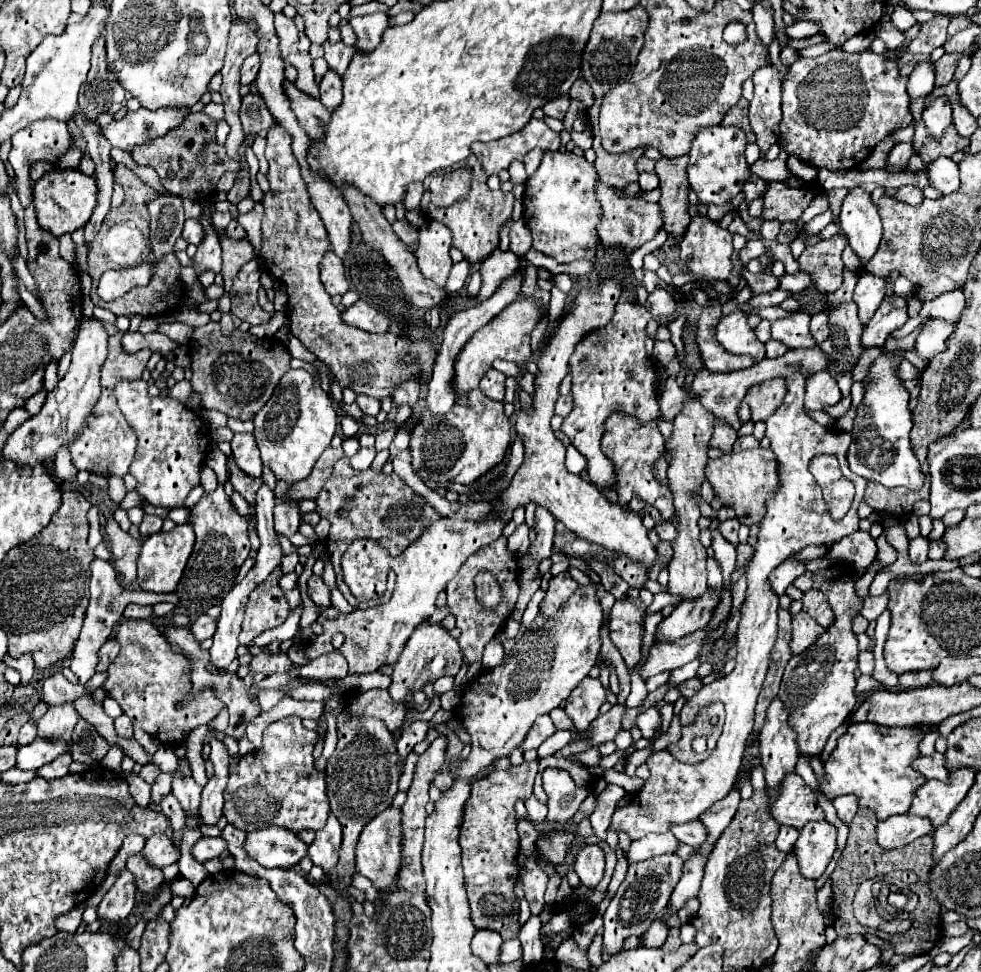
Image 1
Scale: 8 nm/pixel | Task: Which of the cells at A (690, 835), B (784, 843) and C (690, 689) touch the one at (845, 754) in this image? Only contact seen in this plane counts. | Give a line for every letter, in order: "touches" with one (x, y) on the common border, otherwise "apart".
A: apart
B: apart
C: apart

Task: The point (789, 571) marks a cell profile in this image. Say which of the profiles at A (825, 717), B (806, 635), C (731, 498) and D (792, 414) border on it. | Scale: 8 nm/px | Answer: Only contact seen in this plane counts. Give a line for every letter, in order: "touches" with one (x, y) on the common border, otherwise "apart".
A: touches (799, 576)
B: apart
C: apart
D: touches (772, 571)

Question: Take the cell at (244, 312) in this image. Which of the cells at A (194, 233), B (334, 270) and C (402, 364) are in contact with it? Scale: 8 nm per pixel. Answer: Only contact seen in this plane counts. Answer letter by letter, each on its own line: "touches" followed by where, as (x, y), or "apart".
A: apart
B: apart
C: touches (262, 263)

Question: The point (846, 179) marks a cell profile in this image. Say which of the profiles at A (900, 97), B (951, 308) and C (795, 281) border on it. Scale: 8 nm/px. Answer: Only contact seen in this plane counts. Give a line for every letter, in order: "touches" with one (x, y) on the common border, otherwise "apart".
A: touches (837, 170)
B: apart
C: apart

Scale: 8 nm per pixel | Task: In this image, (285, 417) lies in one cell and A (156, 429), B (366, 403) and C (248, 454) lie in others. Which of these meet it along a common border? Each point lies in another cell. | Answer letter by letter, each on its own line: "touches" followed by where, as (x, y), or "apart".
A: apart
B: apart
C: touches (258, 449)

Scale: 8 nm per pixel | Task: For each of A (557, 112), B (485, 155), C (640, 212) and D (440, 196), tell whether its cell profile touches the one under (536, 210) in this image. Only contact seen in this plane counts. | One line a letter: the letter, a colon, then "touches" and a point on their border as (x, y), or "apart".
A: apart
B: touches (551, 149)
C: touches (600, 209)
D: apart

